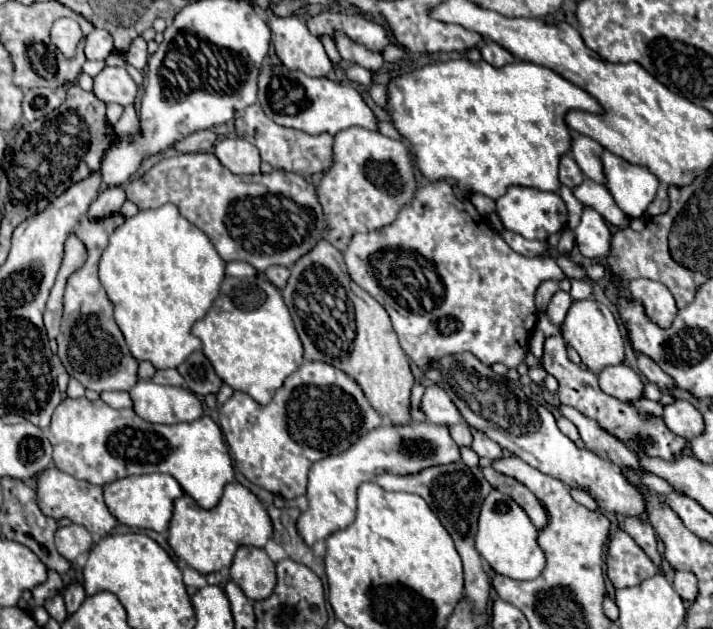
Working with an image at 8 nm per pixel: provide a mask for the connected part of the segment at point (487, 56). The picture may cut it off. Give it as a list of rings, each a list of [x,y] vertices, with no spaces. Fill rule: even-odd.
[[[484,43],[482,49],[480,49],[480,53],[482,53],[482,59],[484,59],[484,61],[488,61],[490,65],[496,65],[496,67],[504,67],[504,65],[516,61],[516,59],[514,59],[506,49],[502,49],[498,43]]]

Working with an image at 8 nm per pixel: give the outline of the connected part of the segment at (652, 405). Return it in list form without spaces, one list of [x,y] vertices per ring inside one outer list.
[[[640,399],[640,401],[628,401],[630,405],[634,405],[644,417],[654,417],[654,415],[662,415],[662,405],[656,401],[648,401],[648,399]]]

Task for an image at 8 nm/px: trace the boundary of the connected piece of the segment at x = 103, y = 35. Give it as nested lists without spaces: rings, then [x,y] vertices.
[[[94,29],[88,37],[86,37],[86,57],[88,59],[98,59],[98,61],[104,61],[110,53],[114,51],[114,45],[112,45],[112,35],[104,29]]]

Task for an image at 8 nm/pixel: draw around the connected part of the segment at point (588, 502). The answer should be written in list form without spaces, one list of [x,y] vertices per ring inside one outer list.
[[[572,489],[570,493],[572,493],[572,497],[574,497],[580,505],[584,505],[586,509],[590,509],[590,511],[596,511],[596,509],[598,509],[596,501],[594,501],[588,493],[584,493],[584,491],[580,491],[580,489]]]

